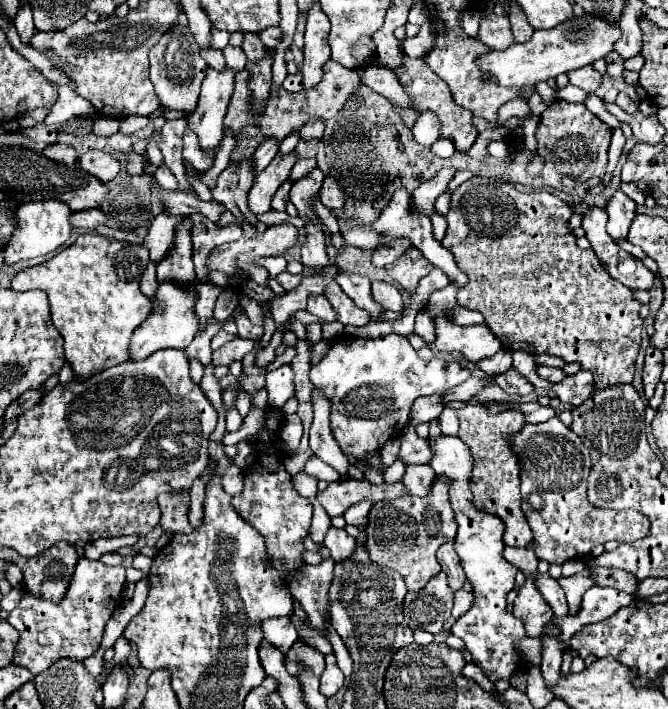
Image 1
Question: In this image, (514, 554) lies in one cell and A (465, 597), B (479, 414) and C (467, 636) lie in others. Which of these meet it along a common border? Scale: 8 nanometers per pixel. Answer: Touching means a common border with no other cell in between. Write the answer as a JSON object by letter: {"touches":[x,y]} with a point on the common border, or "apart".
{"A":"apart","B":{"touches":[516,546]},"C":{"touches":[508,560]}}

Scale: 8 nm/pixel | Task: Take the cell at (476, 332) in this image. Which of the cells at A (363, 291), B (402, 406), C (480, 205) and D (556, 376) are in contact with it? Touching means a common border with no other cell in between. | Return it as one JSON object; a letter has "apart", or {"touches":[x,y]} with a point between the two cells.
{"A":"apart","B":{"touches":[443,355]},"C":{"touches":[493,333]},"D":"apart"}

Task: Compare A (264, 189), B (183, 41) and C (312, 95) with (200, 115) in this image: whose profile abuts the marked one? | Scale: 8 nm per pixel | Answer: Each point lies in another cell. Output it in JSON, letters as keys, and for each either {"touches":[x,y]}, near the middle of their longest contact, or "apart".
{"A":"apart","B":{"touches":[200,92]},"C":{"touches":[229,100]}}

